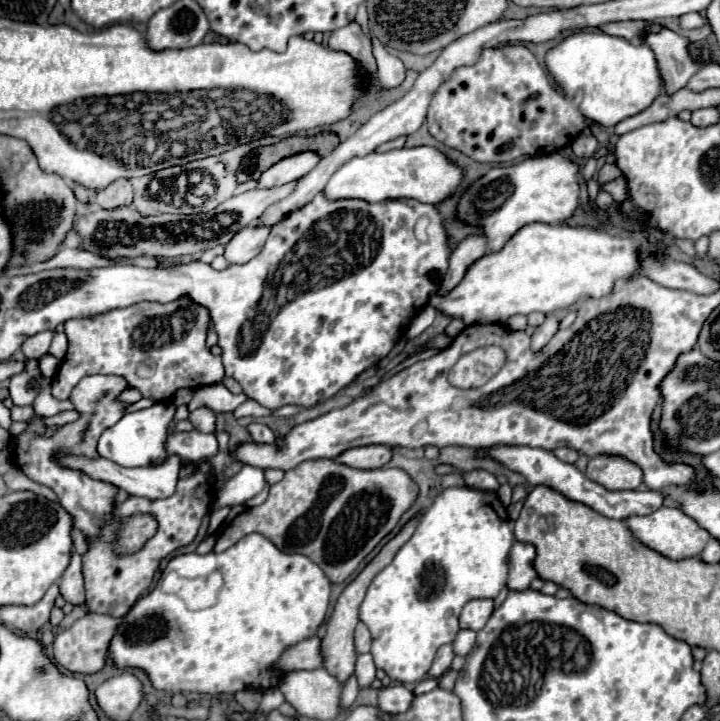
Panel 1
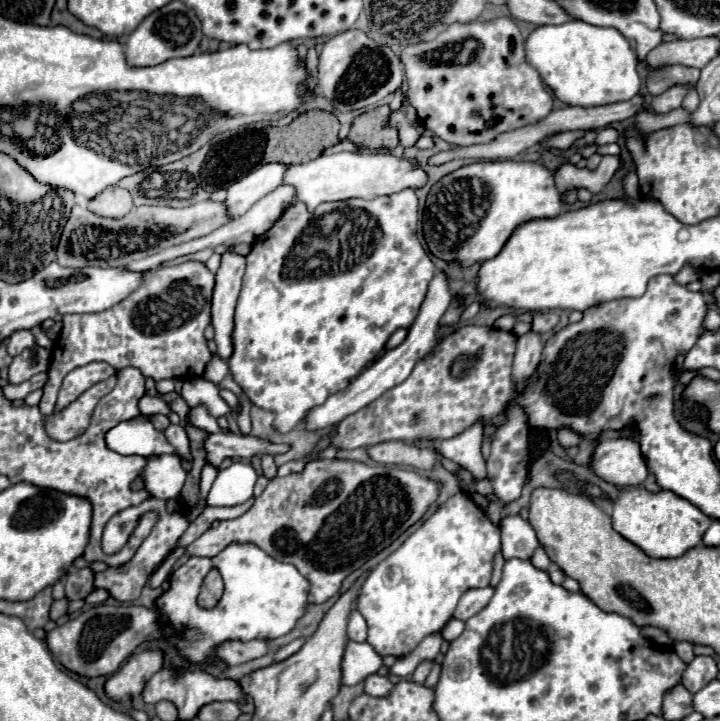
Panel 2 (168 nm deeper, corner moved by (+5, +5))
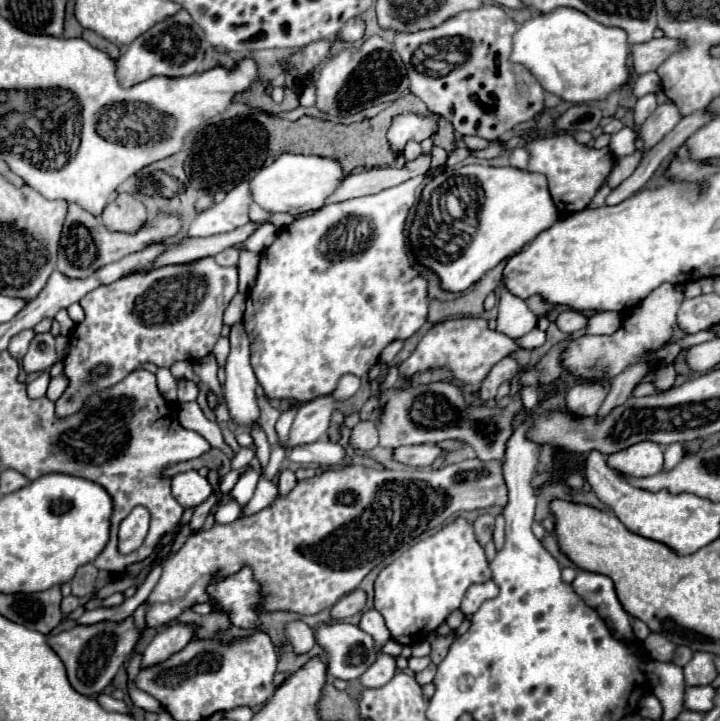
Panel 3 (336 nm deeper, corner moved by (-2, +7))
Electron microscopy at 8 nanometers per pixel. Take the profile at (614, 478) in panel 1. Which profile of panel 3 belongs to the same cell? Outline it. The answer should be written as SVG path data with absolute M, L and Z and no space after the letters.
M639 442L607 458L609 468L625 476L653 476L663 468L663 448L655 442Z

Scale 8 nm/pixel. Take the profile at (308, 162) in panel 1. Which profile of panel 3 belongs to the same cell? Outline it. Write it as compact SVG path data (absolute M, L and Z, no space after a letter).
M247 182L239 184L225 196L223 202L195 216L195 220L189 226L189 236L213 236L213 234L231 232L239 226L245 226L249 222L247 212L251 202L253 200Z

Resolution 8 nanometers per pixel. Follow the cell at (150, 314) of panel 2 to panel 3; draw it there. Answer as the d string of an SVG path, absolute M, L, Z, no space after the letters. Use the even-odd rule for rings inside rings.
M203 258L195 264L185 266L163 266L157 270L151 270L147 274L135 274L129 278L121 278L119 282L99 286L97 290L91 290L83 300L81 306L87 314L87 318L75 326L71 332L71 352L65 358L65 376L69 376L69 388L65 394L55 402L57 416L69 416L77 412L83 402L95 392L109 388L123 380L129 372L139 368L143 362L153 362L155 366L169 368L177 360L191 360L197 362L205 354L209 354L221 336L221 324L223 324L223 312L231 298L237 294L237 266L223 268L217 266L213 258ZM97 366L109 366L109 372L105 376L93 378L93 370Z

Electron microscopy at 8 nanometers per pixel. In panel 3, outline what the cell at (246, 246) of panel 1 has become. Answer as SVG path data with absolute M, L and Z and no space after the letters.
M243 324L231 326L231 352L225 364L225 404L235 424L251 430L259 422L259 408L255 398L257 378L249 364L249 338Z

